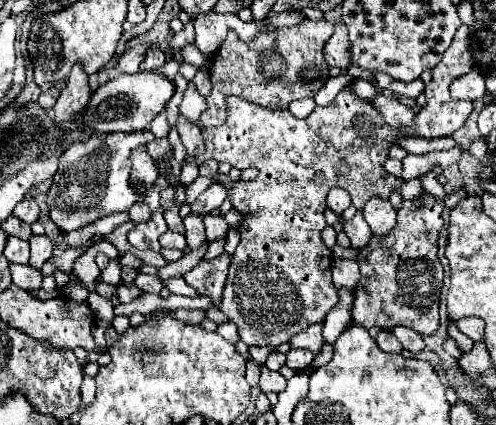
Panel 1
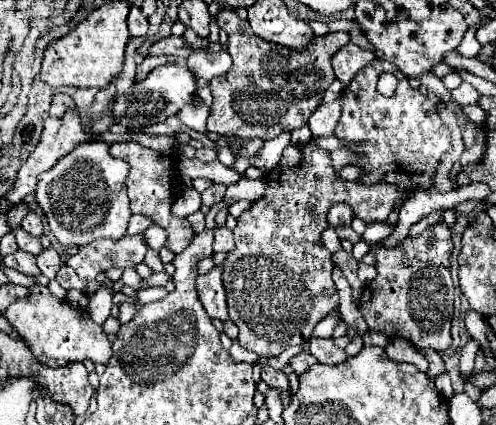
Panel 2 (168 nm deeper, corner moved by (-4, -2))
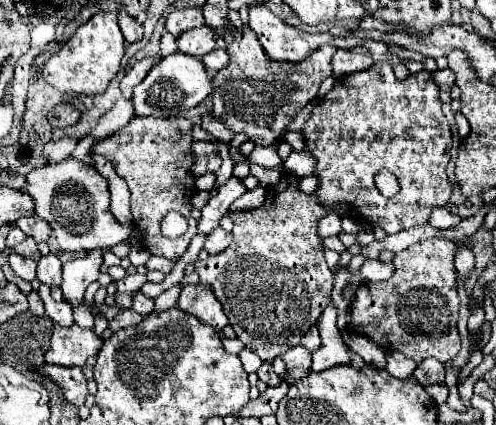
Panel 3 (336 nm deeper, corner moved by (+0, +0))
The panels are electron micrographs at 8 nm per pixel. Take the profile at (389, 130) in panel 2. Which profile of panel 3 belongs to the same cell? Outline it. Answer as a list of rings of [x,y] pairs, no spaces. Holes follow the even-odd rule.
[[[375,63],[375,69],[371,67],[363,73],[351,73],[349,77],[337,79],[335,87],[325,97],[319,97],[313,105],[309,119],[301,129],[301,137],[305,141],[305,151],[317,159],[313,171],[313,177],[319,179],[315,189],[317,201],[329,209],[339,203],[351,205],[353,211],[363,217],[363,225],[381,227],[387,235],[399,233],[415,225],[425,225],[433,209],[449,203],[453,183],[449,181],[445,169],[451,159],[453,135],[441,111],[439,85],[433,81],[433,73],[427,69],[399,81],[393,67]],[[383,167],[389,169],[401,185],[401,191],[391,199],[383,197],[375,187],[375,173]]]

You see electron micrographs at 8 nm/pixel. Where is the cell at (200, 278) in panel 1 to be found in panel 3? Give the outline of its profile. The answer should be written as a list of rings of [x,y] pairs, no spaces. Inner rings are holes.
[[[185,285],[181,289],[177,309],[199,317],[199,321],[211,325],[215,331],[221,331],[229,323],[217,297],[213,297],[213,291],[203,285]]]

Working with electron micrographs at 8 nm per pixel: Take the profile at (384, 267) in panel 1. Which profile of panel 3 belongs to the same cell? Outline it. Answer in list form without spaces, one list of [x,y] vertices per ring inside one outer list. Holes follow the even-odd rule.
[[[427,239],[397,253],[395,273],[383,283],[363,283],[363,291],[355,291],[349,307],[349,331],[369,337],[385,351],[399,351],[421,363],[435,357],[451,363],[459,353],[459,295],[455,259],[457,245],[447,239]]]

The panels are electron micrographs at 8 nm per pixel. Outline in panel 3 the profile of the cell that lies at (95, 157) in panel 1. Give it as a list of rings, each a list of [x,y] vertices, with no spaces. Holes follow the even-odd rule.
[[[65,159],[57,165],[43,165],[27,175],[27,193],[35,201],[35,213],[45,219],[53,227],[53,235],[63,251],[69,253],[87,253],[93,249],[111,249],[113,245],[131,237],[131,227],[123,227],[111,213],[109,213],[109,187],[107,181],[99,175],[95,167],[87,167],[77,159]]]

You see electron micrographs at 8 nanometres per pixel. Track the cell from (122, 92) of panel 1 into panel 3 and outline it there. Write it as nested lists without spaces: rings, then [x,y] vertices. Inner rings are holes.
[[[171,53],[153,65],[145,81],[133,91],[135,115],[151,117],[177,117],[181,111],[199,105],[211,93],[211,79],[201,59],[187,57],[183,53]]]

